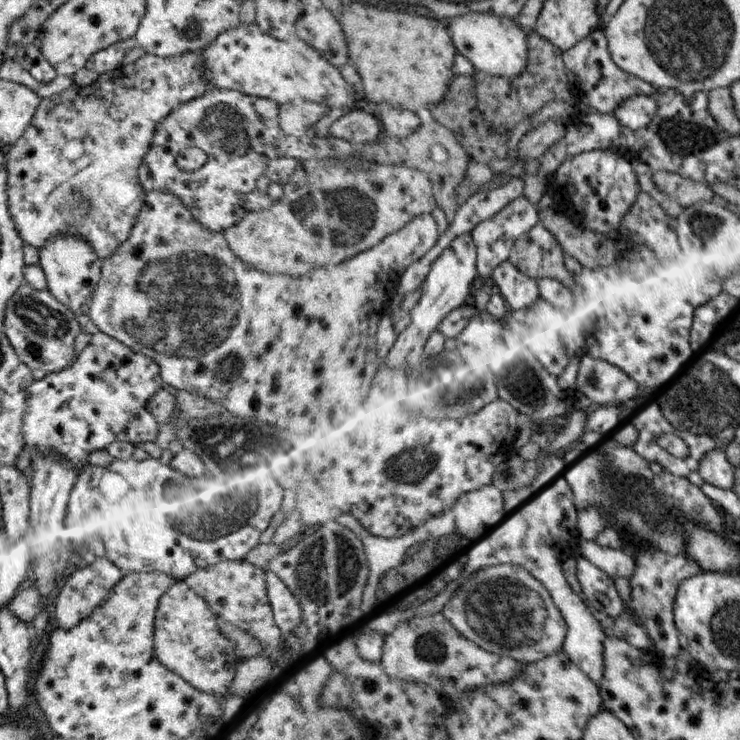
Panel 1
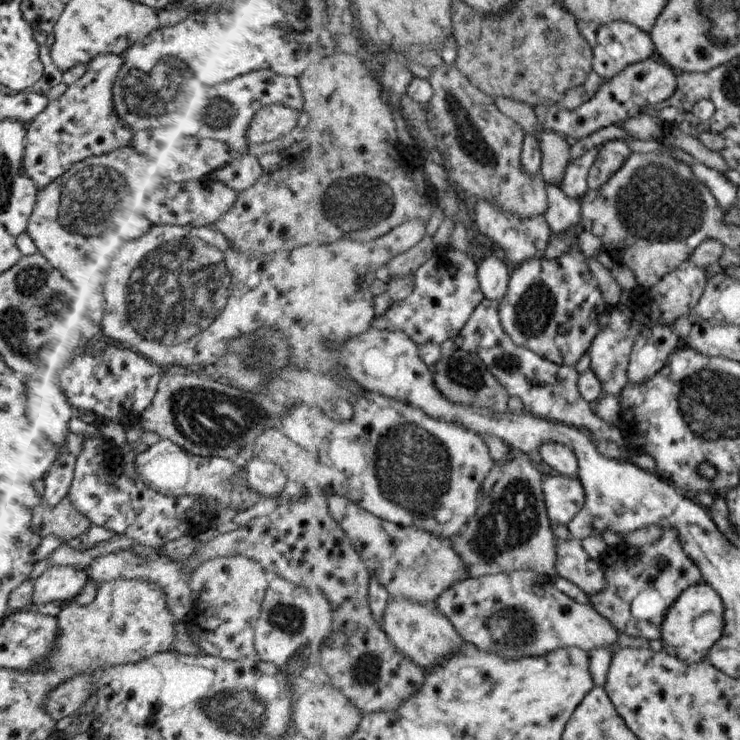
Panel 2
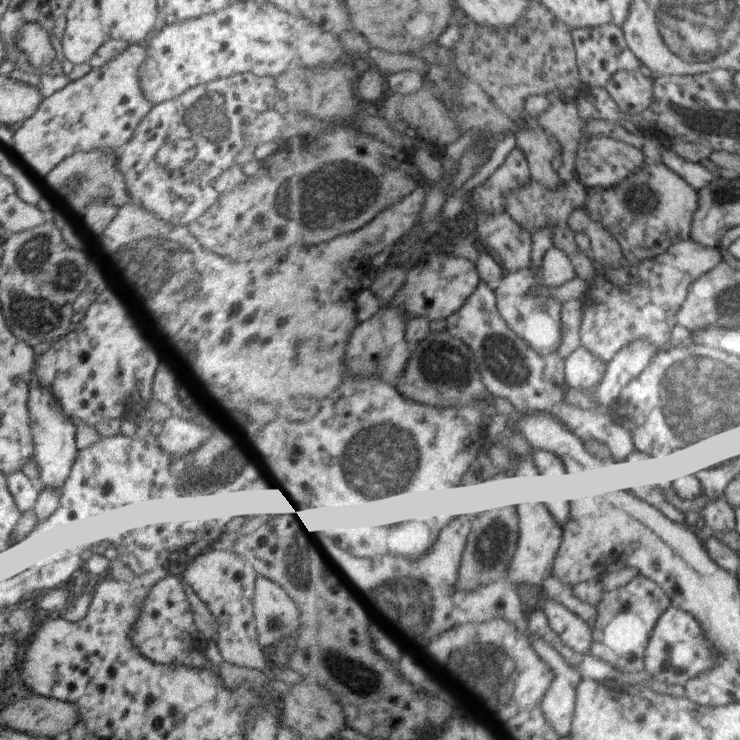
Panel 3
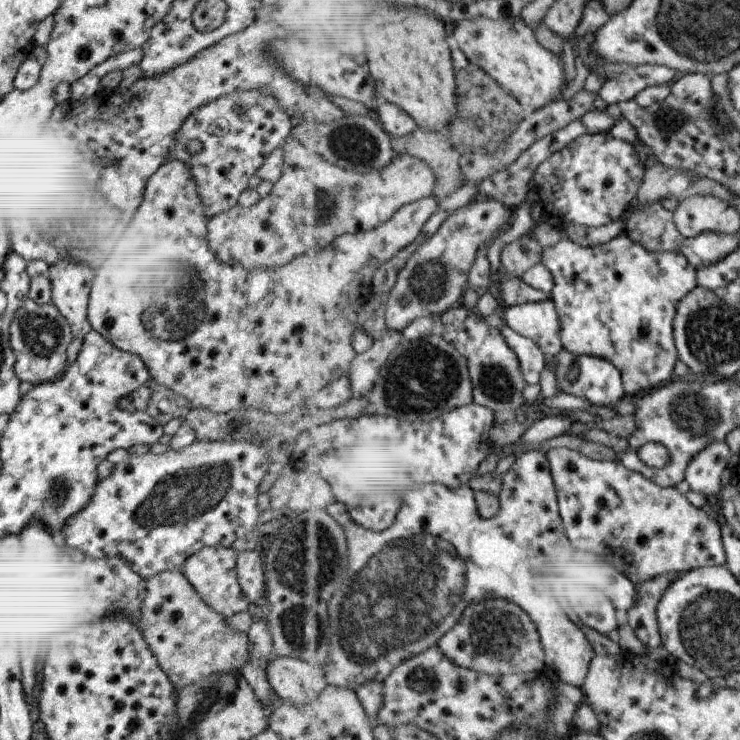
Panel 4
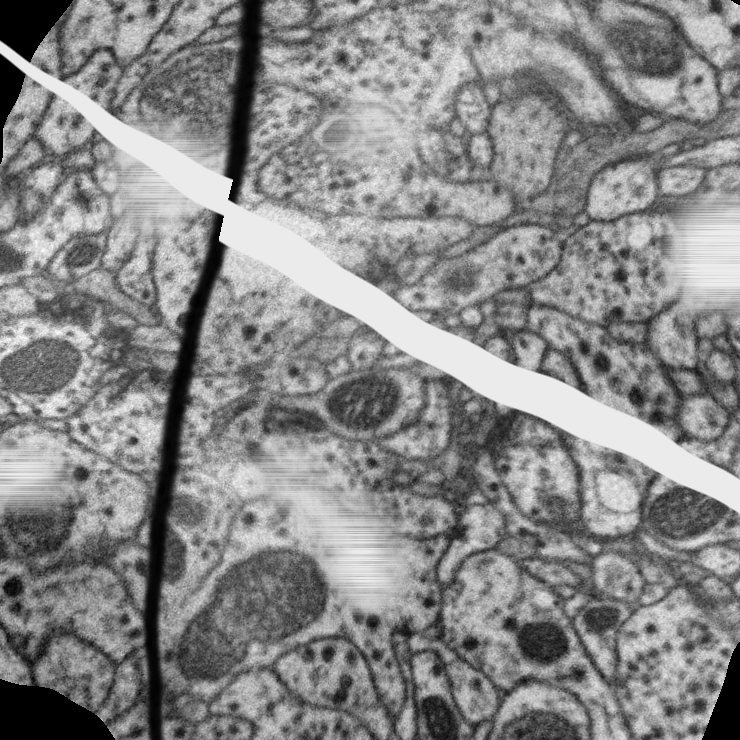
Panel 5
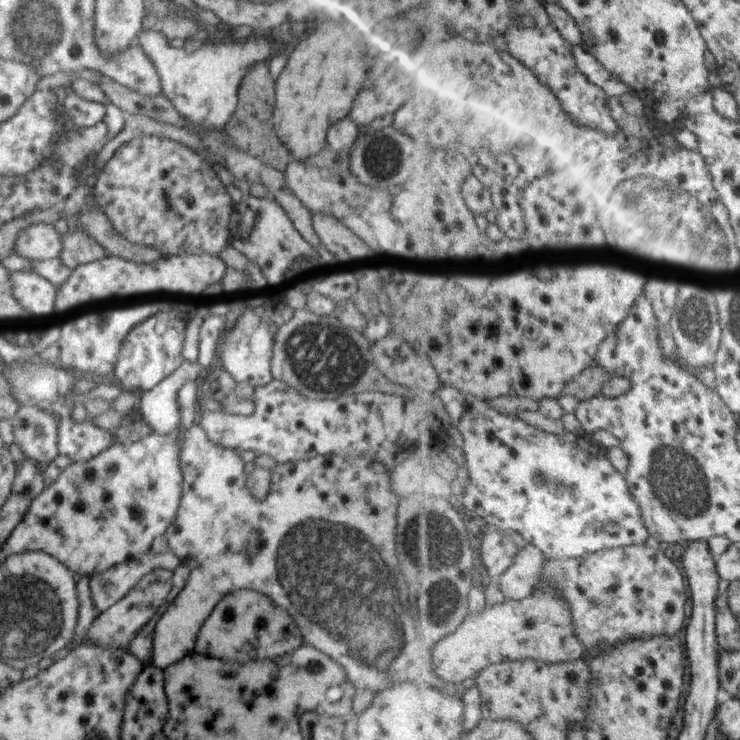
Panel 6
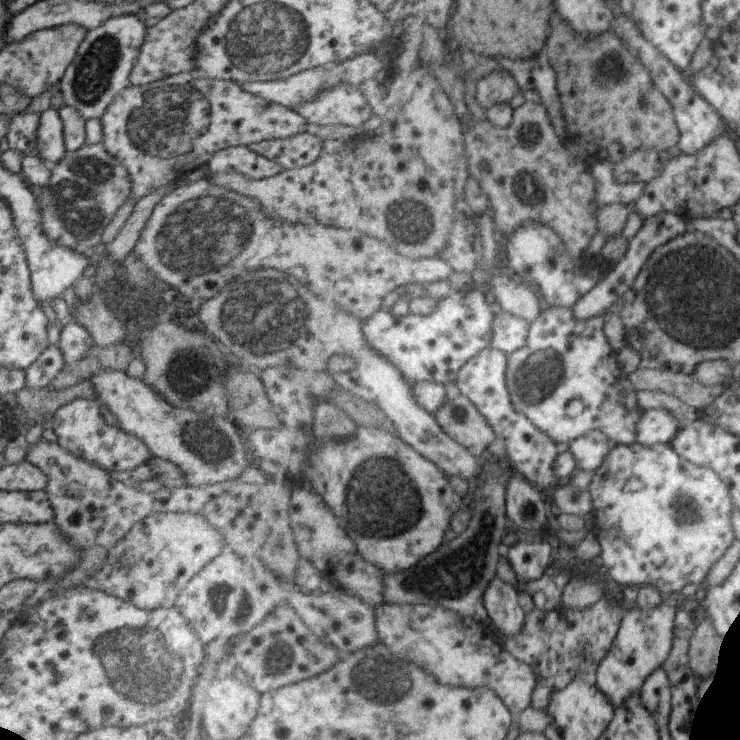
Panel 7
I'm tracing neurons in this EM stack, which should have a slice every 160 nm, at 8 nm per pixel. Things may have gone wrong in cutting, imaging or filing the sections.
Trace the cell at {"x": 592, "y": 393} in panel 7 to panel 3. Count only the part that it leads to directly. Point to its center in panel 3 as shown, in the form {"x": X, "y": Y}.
{"x": 528, "y": 300}

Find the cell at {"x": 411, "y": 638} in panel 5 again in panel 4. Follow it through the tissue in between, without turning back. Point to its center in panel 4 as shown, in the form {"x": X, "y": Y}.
{"x": 622, "y": 591}

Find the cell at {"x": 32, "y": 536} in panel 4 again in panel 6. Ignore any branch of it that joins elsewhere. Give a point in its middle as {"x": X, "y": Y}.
{"x": 703, "y": 647}

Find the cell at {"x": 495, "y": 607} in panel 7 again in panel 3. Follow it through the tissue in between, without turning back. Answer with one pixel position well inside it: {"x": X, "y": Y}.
{"x": 580, "y": 634}

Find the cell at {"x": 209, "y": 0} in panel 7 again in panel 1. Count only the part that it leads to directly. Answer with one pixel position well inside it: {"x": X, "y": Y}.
{"x": 93, "y": 199}

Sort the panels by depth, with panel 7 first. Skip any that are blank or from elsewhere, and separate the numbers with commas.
7, 2, 3, 1, 4, 6, 5

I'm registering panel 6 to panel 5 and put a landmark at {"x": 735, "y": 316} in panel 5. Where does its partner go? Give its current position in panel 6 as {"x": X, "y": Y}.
{"x": 45, "y": 193}

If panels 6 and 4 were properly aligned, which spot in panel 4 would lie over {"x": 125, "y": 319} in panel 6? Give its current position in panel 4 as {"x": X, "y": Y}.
{"x": 608, "y": 347}

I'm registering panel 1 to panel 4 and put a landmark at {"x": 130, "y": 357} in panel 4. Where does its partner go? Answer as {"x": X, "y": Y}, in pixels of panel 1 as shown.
{"x": 138, "y": 358}

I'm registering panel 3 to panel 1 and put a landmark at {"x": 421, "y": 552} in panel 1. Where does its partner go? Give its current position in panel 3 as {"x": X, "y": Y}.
{"x": 381, "y": 581}

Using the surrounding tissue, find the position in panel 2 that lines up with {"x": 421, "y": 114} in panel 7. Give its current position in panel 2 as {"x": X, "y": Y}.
{"x": 344, "y": 104}

